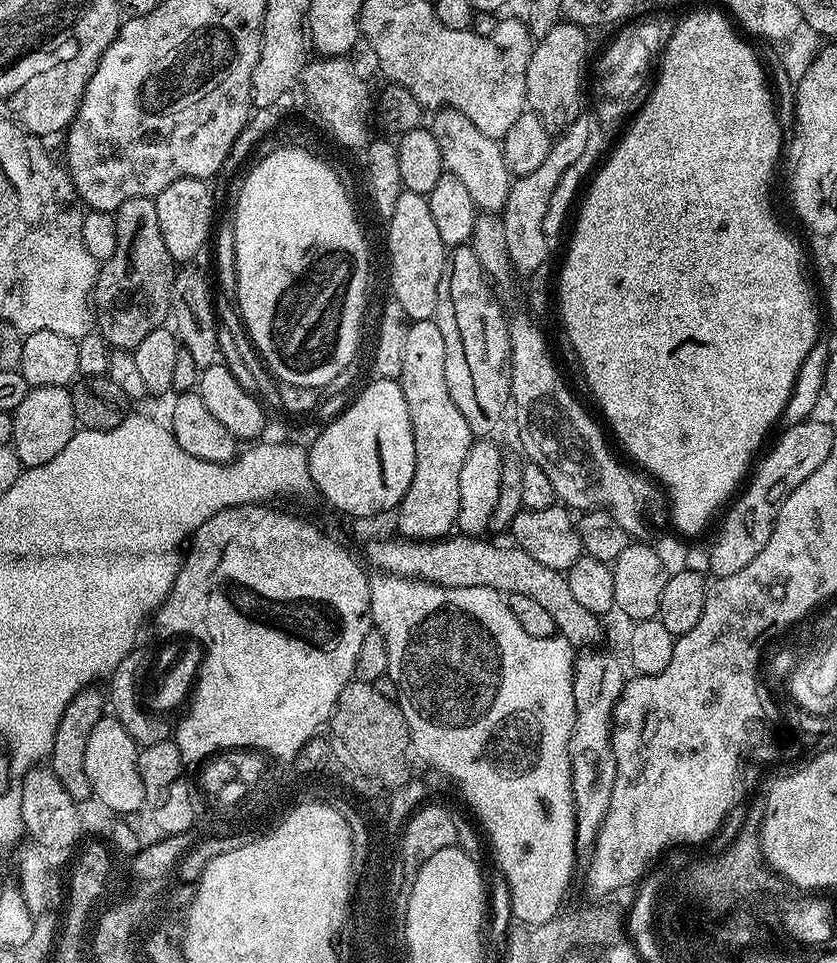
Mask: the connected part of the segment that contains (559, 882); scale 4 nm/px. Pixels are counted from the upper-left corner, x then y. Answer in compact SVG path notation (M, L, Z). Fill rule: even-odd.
M376 574L370 580L370 606L372 607L372 624L375 631L382 634L382 638L386 642L386 652L388 654L388 676L394 680L394 685L398 688L398 699L404 702L404 710L408 713L408 720L413 726L414 735L416 737L416 744L419 744L423 755L420 758L425 764L439 765L440 768L445 768L445 771L452 772L452 775L464 783L465 791L468 794L468 799L475 804L480 816L483 817L484 823L488 826L490 834L490 842L492 847L490 849L491 855L496 855L496 864L500 867L499 875L508 883L508 889L512 895L512 915L521 925L535 925L546 922L548 919L553 919L561 911L560 895L568 888L568 879L572 876L572 863L578 860L578 853L575 842L575 802L572 800L572 782L571 782L571 756L568 753L570 750L570 742L572 731L575 728L575 700L574 700L574 686L572 685L573 663L574 663L574 648L568 643L566 637L559 634L554 636L547 636L546 638L534 638L534 634L526 634L526 630L522 630L522 626L518 626L518 618L514 618L514 614L510 610L507 599L501 593L494 591L493 588L486 586L470 586L469 588L447 588L446 586L438 586L431 584L425 580L411 580L409 576L390 576L387 574Z

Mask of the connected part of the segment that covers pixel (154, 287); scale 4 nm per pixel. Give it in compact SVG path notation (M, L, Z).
M153 197L130 198L122 202L114 215L118 246L114 246L114 254L103 261L96 278L94 324L104 335L105 345L113 344L111 347L116 350L135 350L150 330L161 327L169 319L172 283L178 268L162 239Z

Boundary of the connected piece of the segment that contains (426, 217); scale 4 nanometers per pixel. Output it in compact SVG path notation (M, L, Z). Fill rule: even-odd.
M401 191L398 202L394 202L394 214L388 217L386 241L392 248L393 276L395 277L394 298L398 306L412 316L425 316L427 320L435 317L438 306L438 282L446 263L446 246L438 235L434 218L430 215L428 197Z

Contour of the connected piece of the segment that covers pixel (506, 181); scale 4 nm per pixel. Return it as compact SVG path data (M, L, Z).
M445 106L433 116L436 117L430 121L430 127L438 142L438 150L442 150L442 162L446 171L465 184L480 212L503 213L514 177L506 166L501 141L482 134L482 130L478 130L478 126L474 126L466 114L453 108Z

